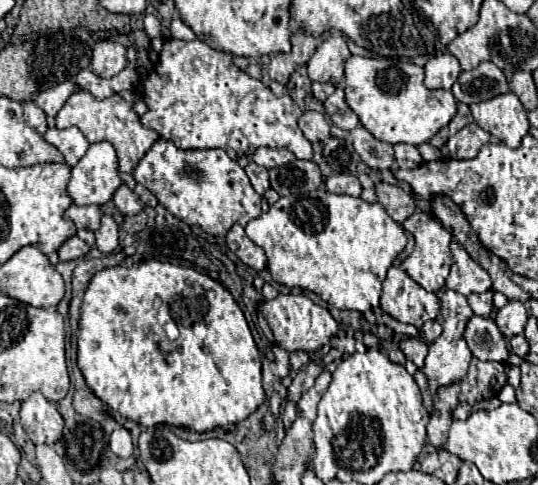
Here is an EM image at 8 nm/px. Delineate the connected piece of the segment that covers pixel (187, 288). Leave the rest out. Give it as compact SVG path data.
M150 259L139 262L131 268L113 266L113 268L105 268L105 270L97 272L93 276L93 282L89 282L89 286L85 290L85 296L83 296L77 340L79 340L77 364L79 364L79 370L83 372L83 376L87 380L87 386L93 390L93 394L99 400L103 400L105 404L109 404L113 410L117 410L123 418L135 420L137 424L143 424L143 426L171 424L171 426L183 426L183 428L189 428L189 430L195 430L195 432L205 432L205 430L213 430L213 428L219 428L219 426L237 424L237 422L245 420L249 414L253 414L265 402L265 392L263 392L263 386L261 386L261 354L257 350L257 344L251 336L251 330L247 326L247 320L245 320L239 304L219 282L215 282L207 274L201 274L193 268Z

